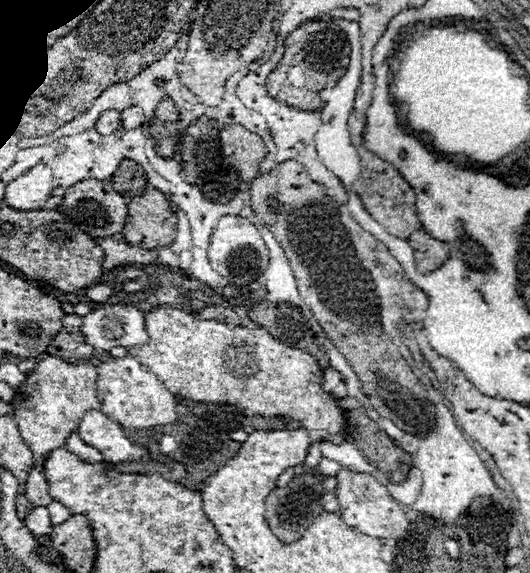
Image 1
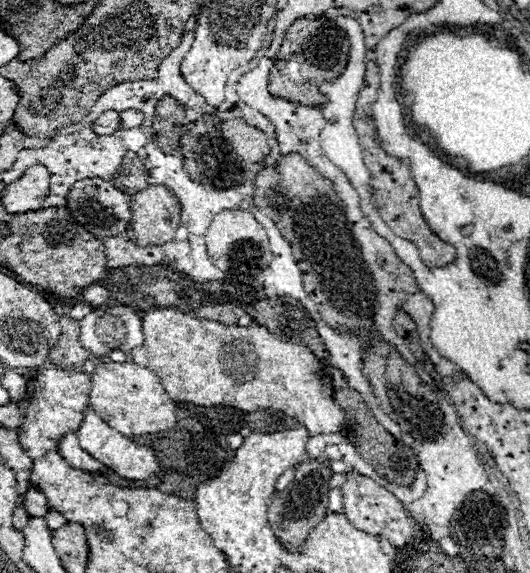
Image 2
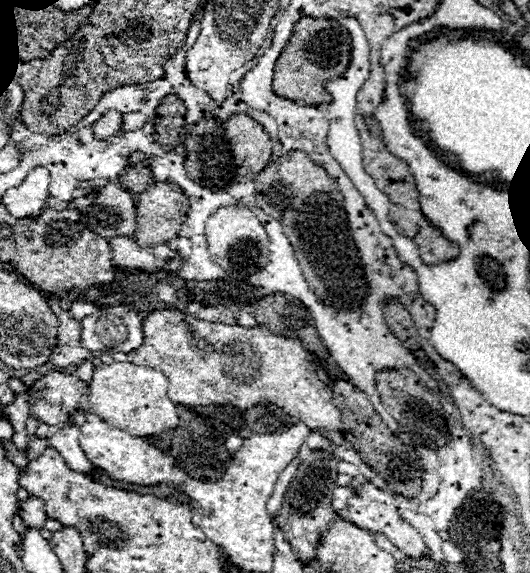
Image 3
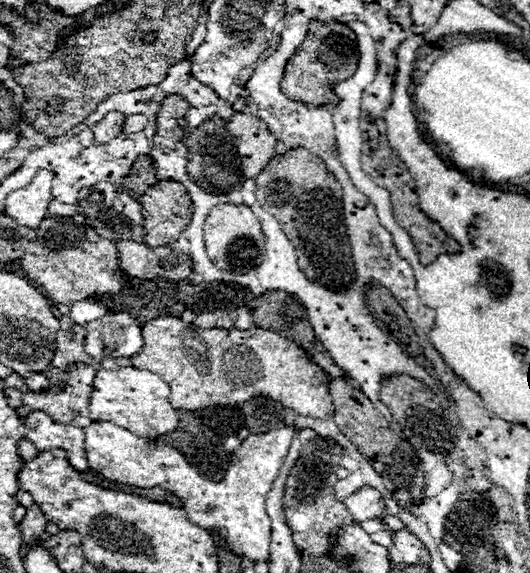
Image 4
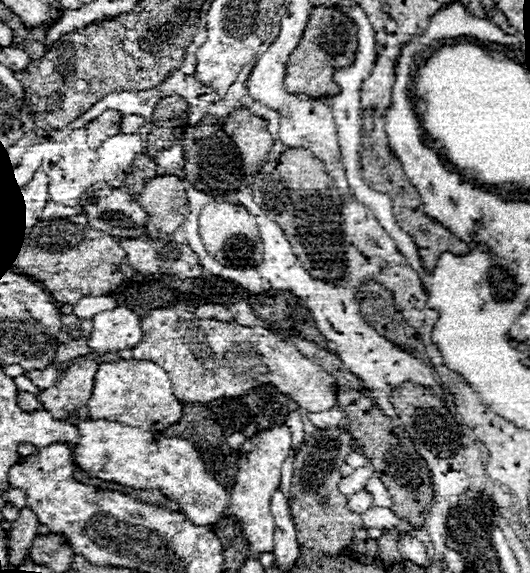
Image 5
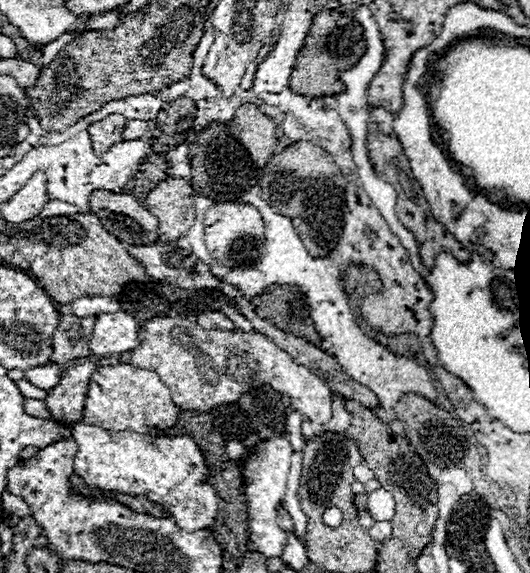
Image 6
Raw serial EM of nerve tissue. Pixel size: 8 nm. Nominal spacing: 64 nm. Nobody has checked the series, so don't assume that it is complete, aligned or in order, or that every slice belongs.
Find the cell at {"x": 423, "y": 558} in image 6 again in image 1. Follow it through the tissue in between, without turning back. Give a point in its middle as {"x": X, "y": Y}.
{"x": 367, "y": 508}

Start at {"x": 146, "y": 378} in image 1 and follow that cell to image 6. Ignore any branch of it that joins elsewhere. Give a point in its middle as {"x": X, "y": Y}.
{"x": 124, "y": 397}

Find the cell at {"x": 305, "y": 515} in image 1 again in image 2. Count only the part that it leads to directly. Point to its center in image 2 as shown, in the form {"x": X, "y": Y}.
{"x": 292, "y": 513}

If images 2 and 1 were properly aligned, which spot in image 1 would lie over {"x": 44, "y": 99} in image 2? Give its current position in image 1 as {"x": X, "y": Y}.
{"x": 48, "y": 97}

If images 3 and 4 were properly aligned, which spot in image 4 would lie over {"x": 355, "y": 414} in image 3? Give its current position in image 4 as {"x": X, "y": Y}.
{"x": 351, "y": 410}

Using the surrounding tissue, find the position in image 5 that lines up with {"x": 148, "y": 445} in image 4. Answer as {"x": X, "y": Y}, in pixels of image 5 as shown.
{"x": 151, "y": 441}

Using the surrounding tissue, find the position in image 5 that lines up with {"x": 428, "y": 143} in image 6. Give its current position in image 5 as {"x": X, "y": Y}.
{"x": 421, "y": 146}

